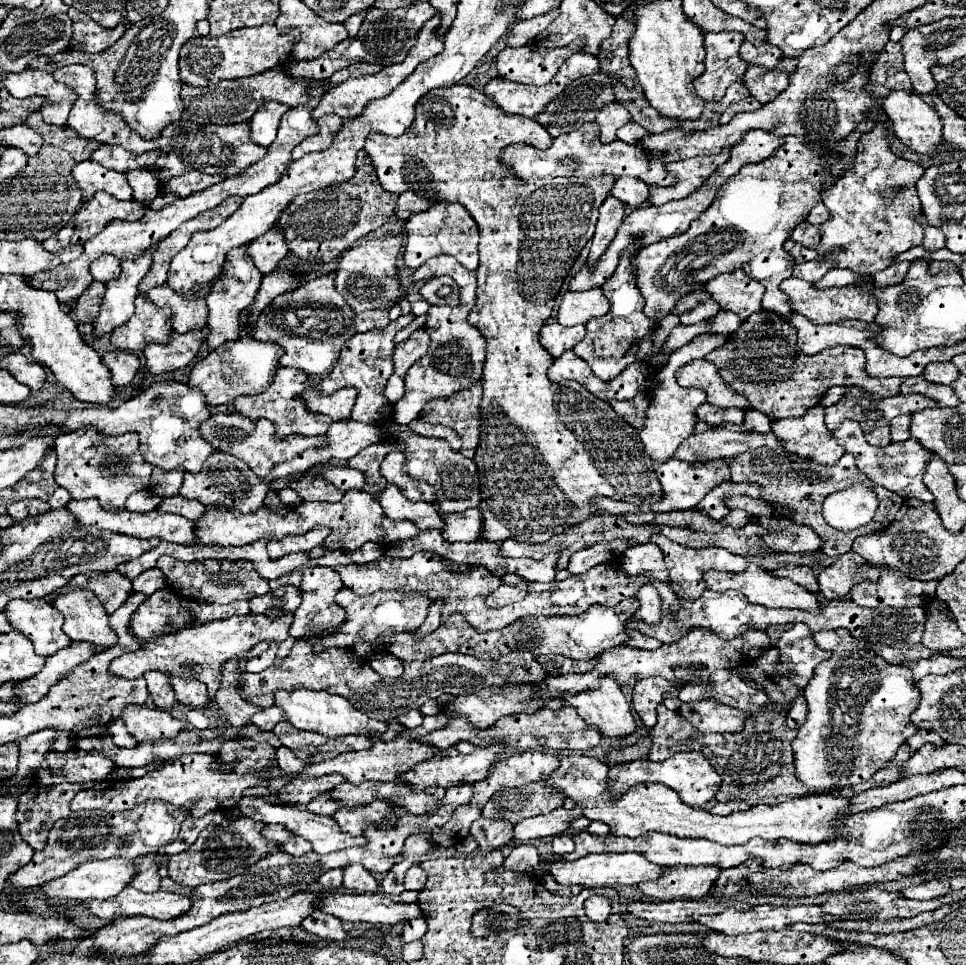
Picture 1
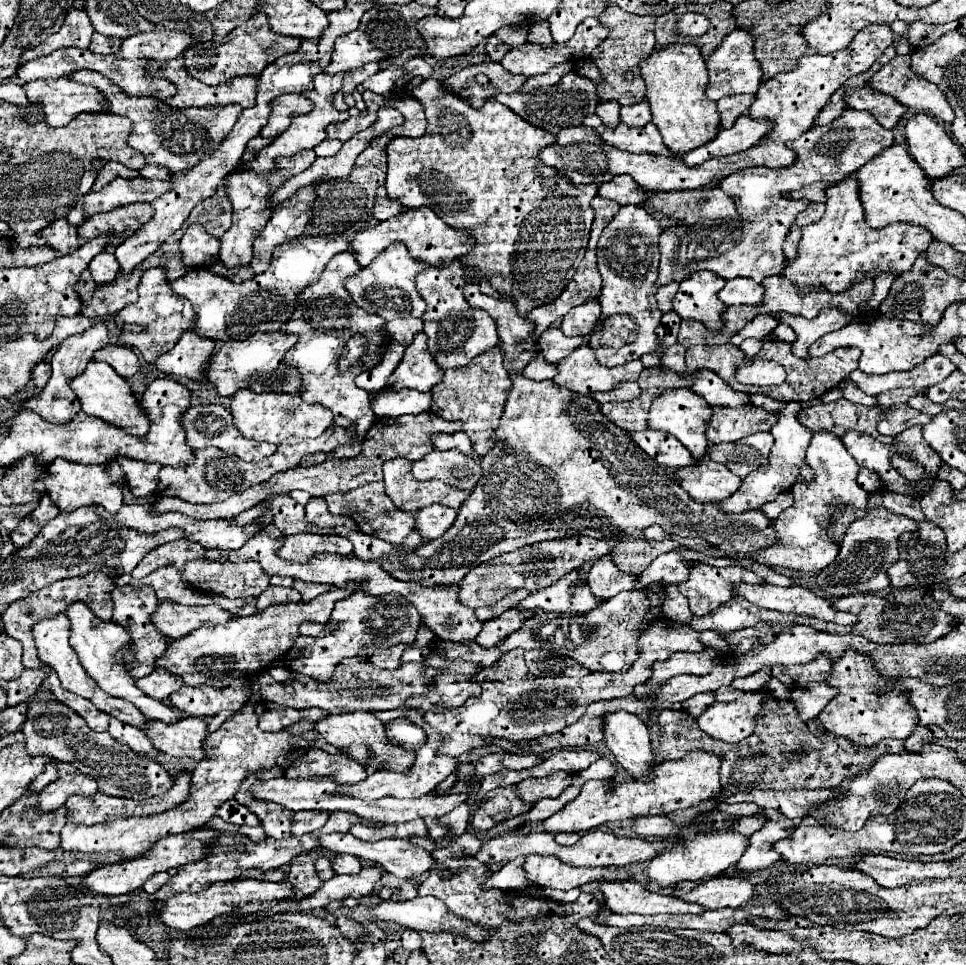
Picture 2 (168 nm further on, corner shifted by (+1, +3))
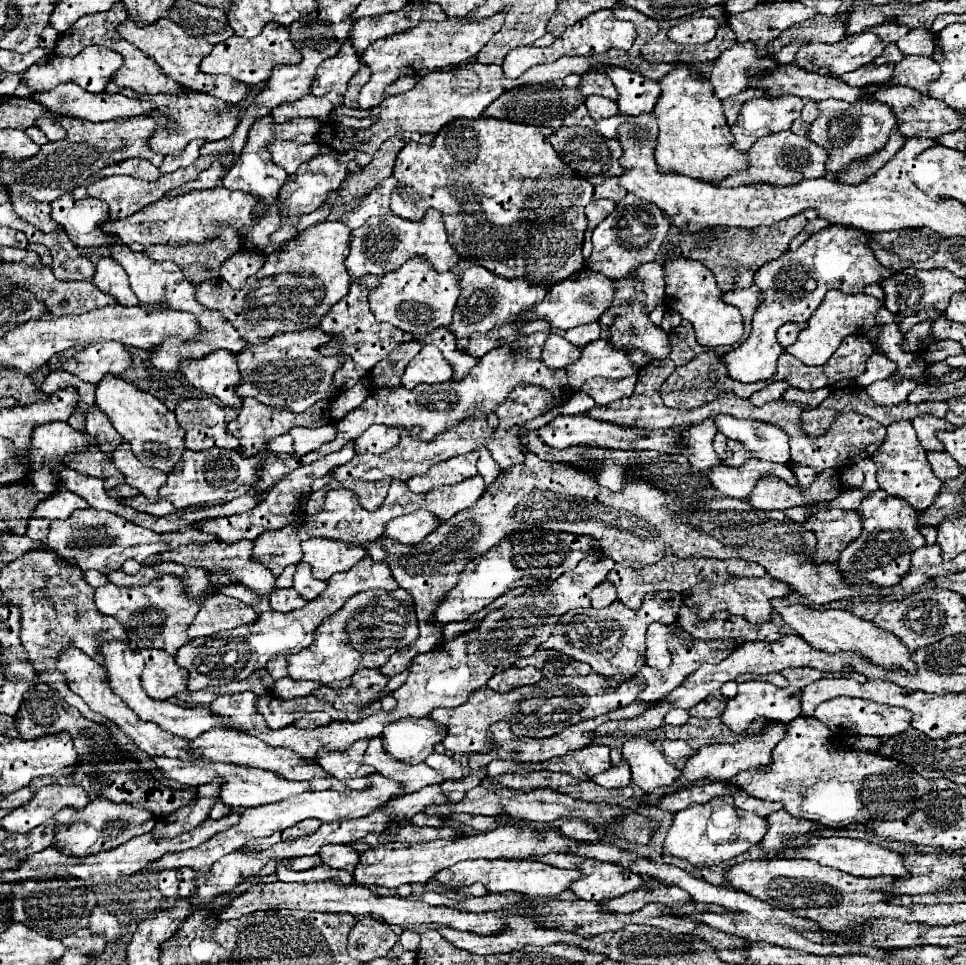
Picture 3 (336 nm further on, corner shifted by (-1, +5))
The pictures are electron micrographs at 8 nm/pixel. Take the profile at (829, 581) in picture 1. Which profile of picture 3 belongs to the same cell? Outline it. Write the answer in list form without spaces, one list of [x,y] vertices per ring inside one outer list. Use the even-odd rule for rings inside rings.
[[[874,491],[864,497],[858,507],[862,519],[862,535],[852,541],[838,559],[838,569],[842,571],[848,583],[870,581],[880,587],[894,587],[908,573],[912,551],[924,545],[922,533],[916,529],[916,509],[896,497],[890,497],[884,491]]]

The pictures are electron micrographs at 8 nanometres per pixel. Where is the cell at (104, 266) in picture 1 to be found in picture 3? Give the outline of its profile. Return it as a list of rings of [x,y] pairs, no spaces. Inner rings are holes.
[[[102,257],[96,265],[96,273],[92,277],[92,283],[108,293],[110,297],[116,299],[116,303],[120,305],[126,305],[126,307],[132,307],[132,305],[140,305],[138,297],[134,295],[134,291],[130,289],[128,285],[128,275],[126,271],[122,269],[120,263],[116,263],[114,259],[110,257]]]

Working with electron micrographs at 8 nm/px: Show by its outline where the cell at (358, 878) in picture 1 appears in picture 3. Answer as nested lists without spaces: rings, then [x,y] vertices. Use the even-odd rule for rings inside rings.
[[[324,845],[318,855],[322,857],[324,865],[352,873],[360,859],[360,849],[354,845]]]

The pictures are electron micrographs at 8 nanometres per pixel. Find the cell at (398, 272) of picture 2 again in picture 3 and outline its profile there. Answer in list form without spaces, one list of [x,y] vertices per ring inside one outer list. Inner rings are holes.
[[[410,259],[398,271],[380,279],[380,287],[370,293],[370,309],[378,321],[392,323],[404,333],[426,335],[452,323],[456,299],[460,297],[460,277],[452,271],[438,273],[424,259]]]

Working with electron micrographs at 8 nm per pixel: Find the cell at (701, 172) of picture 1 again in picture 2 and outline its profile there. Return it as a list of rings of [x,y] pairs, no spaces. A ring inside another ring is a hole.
[[[742,115],[736,119],[736,123],[730,129],[722,129],[718,133],[718,137],[714,137],[714,141],[708,141],[706,145],[692,149],[690,153],[684,153],[682,161],[688,167],[694,167],[694,165],[700,165],[702,161],[708,161],[714,157],[726,157],[726,155],[746,151],[752,145],[756,145],[760,141],[760,137],[764,137],[770,129],[772,129],[770,121],[762,121],[762,119],[754,121],[746,115]]]

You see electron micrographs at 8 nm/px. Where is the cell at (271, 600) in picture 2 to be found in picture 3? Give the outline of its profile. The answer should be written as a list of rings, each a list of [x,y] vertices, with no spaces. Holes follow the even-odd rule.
[[[274,589],[270,595],[270,607],[280,613],[288,613],[304,607],[308,601],[296,593],[296,589]]]

